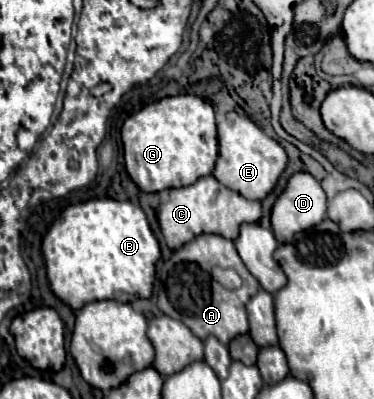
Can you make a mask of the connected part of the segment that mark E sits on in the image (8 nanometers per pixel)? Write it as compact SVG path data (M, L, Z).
M230 112L218 120L218 144L220 154L212 176L216 176L220 184L242 194L248 200L264 200L274 190L278 178L288 164L284 148L276 140L268 138L264 130L258 128L250 118L236 112Z

